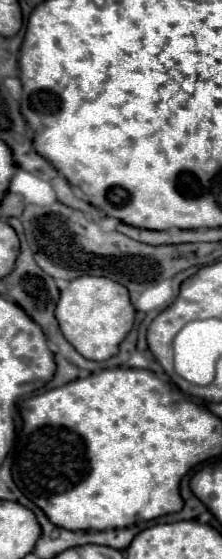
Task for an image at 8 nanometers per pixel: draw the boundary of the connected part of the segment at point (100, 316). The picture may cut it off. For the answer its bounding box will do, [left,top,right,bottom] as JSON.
[55,275,135,361]

